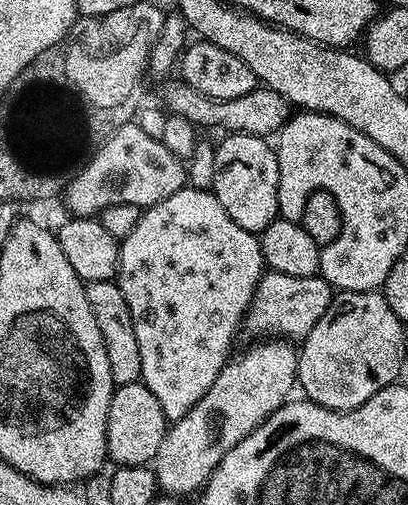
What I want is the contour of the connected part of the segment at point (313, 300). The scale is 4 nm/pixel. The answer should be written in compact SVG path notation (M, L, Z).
M267 269L258 282L244 319L245 333L258 336L281 336L286 340L301 340L312 332L316 320L324 316L336 291L318 274L312 276L284 276L284 272Z

